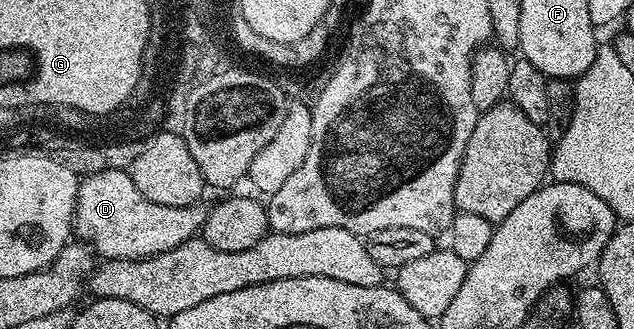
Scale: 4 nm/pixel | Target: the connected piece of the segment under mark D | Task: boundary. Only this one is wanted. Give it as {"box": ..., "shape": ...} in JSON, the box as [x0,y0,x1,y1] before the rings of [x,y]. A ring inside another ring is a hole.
{"box":[73,169,208,259],"shape":[[[125,169],[88,173],[79,183],[73,233],[80,242],[89,243],[100,258],[141,259],[181,247],[181,243],[202,230],[207,211],[208,206],[203,203],[165,207],[165,203],[145,199]]]}

